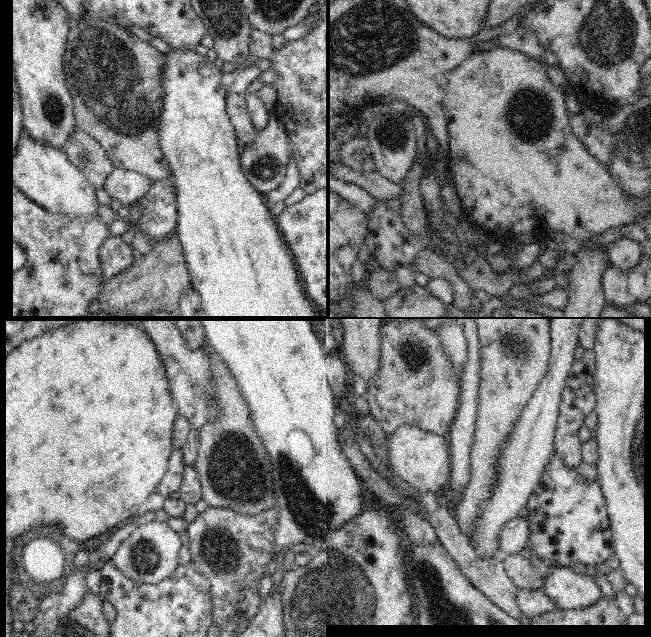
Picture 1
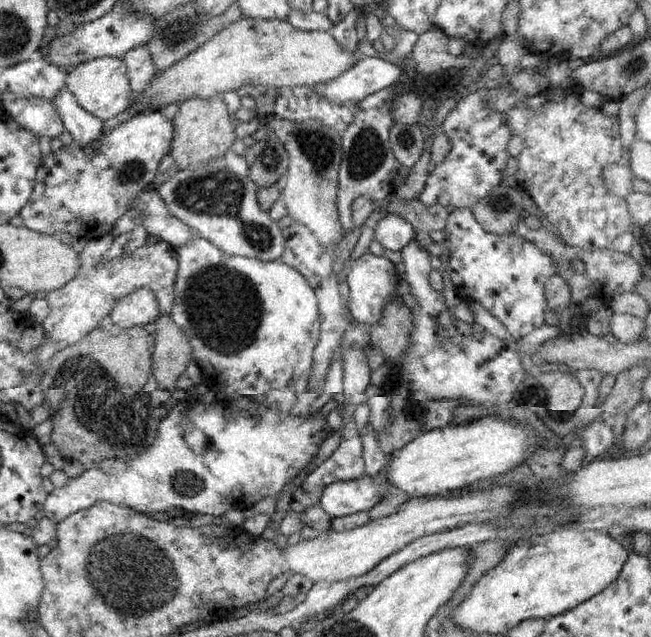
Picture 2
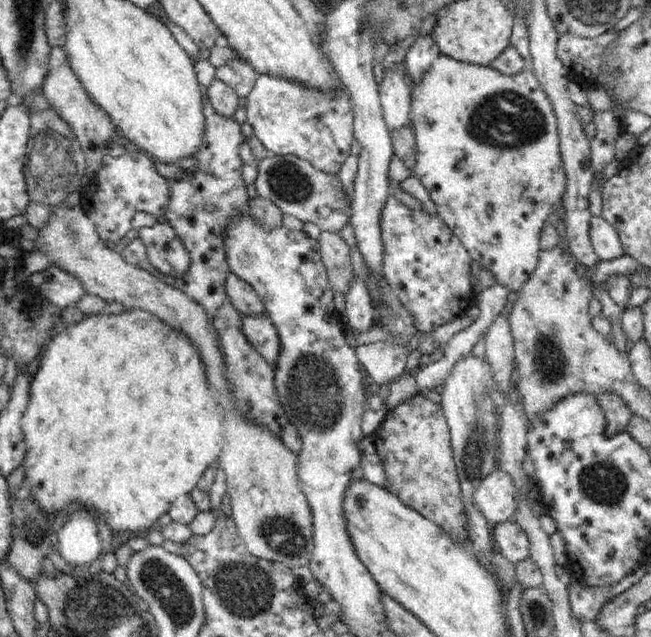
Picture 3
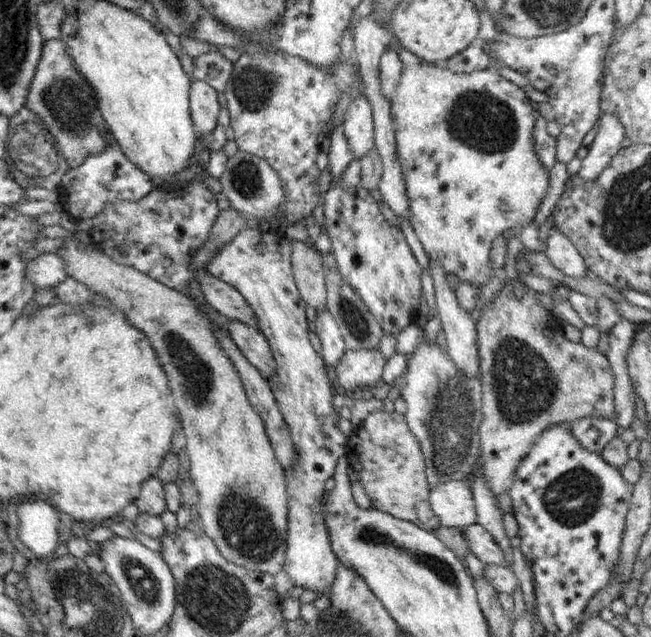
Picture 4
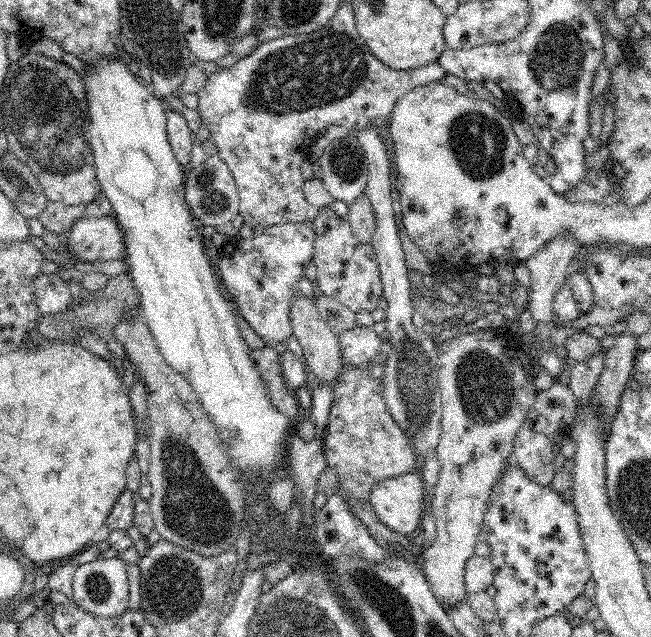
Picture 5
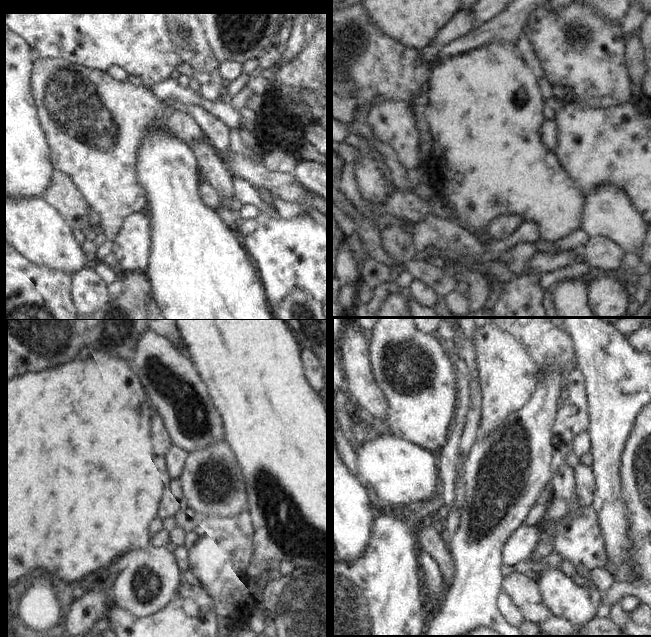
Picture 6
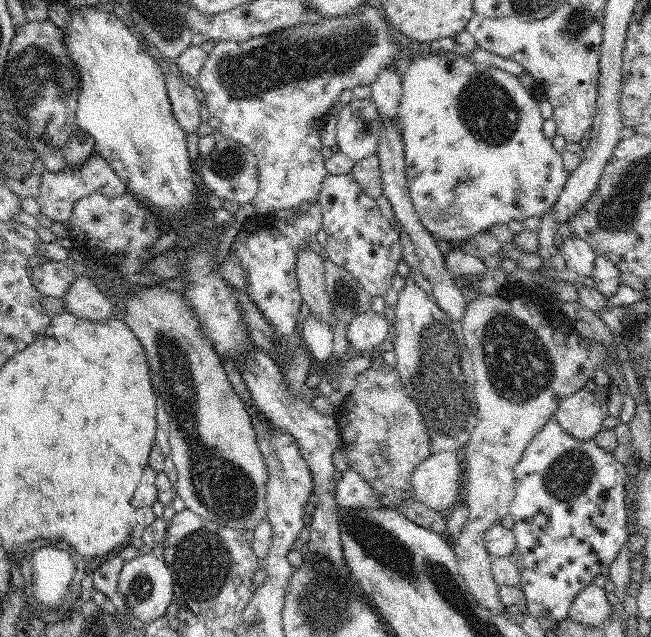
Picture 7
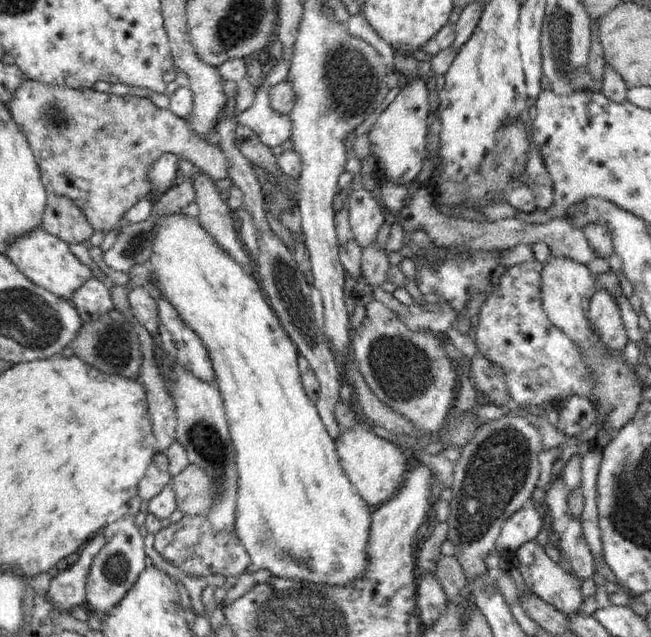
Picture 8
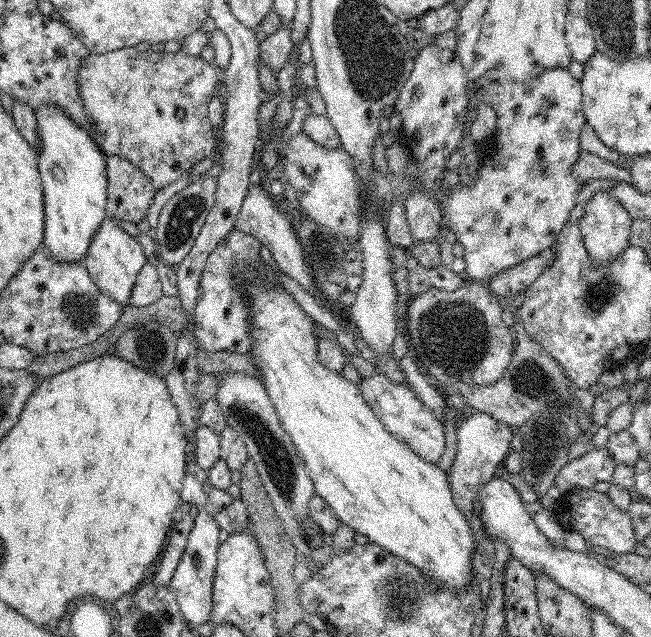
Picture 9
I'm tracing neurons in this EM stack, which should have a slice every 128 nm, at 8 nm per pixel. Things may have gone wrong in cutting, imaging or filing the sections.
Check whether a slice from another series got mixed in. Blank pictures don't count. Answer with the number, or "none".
2

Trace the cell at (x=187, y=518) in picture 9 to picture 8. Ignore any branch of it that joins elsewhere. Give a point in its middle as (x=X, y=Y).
(x=70, y=589)

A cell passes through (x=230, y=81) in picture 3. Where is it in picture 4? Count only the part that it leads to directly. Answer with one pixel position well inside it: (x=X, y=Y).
(x=216, y=70)

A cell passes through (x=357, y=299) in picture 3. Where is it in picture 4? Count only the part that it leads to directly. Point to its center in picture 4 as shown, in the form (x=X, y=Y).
(x=328, y=330)

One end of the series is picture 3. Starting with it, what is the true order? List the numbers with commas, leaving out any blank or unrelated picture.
3, 4, 7, 5, 1, 6, 8, 9

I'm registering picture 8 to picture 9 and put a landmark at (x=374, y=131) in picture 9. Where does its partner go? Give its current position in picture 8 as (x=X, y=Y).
(x=335, y=156)

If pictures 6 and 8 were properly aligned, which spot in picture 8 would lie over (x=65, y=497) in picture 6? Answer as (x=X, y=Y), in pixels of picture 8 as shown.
(x=46, y=477)

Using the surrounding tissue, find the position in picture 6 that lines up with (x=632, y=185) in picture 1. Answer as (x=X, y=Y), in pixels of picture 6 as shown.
(x=612, y=189)

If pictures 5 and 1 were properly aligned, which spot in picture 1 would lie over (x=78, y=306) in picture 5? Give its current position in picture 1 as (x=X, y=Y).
(x=136, y=269)

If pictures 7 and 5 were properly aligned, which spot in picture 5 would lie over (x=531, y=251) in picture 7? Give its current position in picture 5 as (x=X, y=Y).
(x=518, y=285)

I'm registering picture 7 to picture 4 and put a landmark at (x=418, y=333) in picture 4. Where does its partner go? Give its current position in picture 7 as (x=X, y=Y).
(x=407, y=302)

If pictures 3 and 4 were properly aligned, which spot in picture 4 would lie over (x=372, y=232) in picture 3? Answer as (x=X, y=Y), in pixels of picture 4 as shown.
(x=333, y=231)

